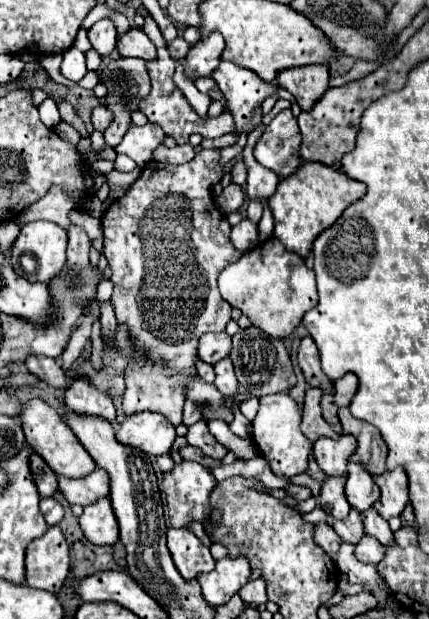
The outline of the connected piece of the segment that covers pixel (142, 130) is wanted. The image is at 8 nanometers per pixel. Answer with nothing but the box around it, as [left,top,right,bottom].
[114,122,162,166]

